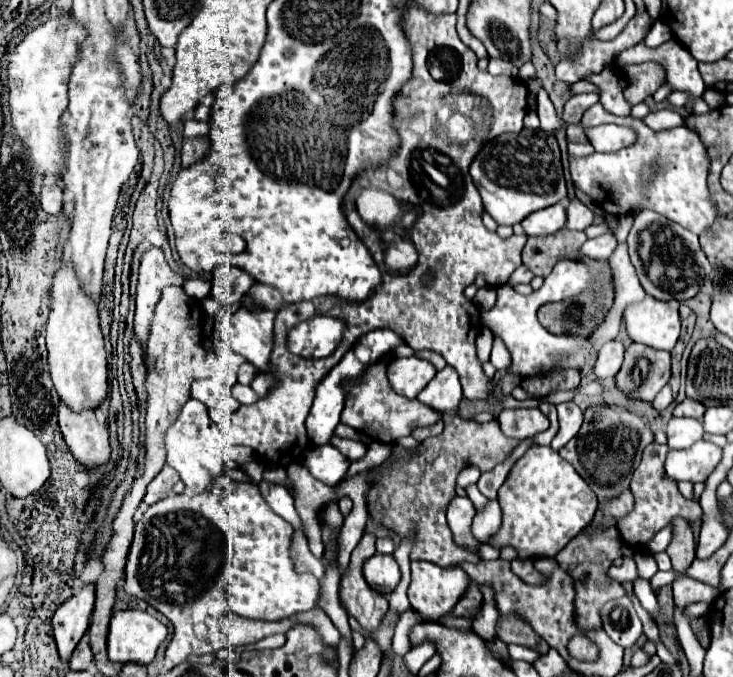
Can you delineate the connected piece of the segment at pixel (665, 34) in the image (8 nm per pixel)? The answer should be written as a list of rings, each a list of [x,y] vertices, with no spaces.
[[[657,21],[657,23],[651,27],[649,35],[645,37],[645,45],[647,45],[647,47],[659,47],[659,45],[665,43],[667,39],[671,39],[671,31],[669,31],[669,27],[667,27],[665,23]]]

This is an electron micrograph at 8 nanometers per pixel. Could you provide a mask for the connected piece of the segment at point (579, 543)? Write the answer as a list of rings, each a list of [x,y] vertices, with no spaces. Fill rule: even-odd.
[[[609,527],[607,531],[601,531],[597,535],[577,535],[555,559],[559,563],[561,569],[565,569],[573,579],[575,579],[575,591],[577,591],[577,599],[575,599],[575,609],[577,609],[577,623],[583,629],[597,629],[601,627],[601,607],[609,601],[609,599],[617,599],[627,595],[625,587],[609,577],[609,567],[613,557],[621,557],[619,551],[619,531]]]

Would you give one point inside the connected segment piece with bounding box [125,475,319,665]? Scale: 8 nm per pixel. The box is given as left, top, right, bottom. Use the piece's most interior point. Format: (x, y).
(194, 557)

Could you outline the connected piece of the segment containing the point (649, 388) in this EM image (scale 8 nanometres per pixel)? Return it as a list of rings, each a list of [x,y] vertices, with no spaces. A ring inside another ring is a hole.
[[[631,343],[625,351],[625,361],[615,375],[615,385],[621,393],[645,403],[653,403],[655,395],[671,379],[671,355],[669,351],[657,351]],[[639,361],[647,361],[647,371],[639,369]]]

